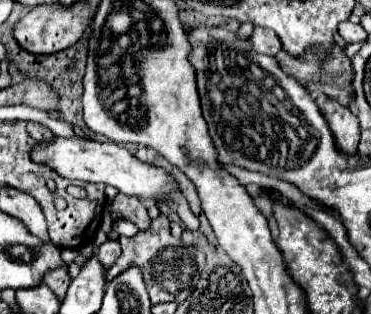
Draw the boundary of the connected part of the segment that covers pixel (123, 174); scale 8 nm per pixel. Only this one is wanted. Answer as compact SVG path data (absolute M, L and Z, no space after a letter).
M55 137L47 143L37 143L31 149L31 159L35 163L47 165L61 177L69 181L85 181L85 183L105 183L117 187L121 193L147 199L149 203L157 203L157 199L169 199L173 191L177 189L177 183L169 177L169 173L161 167L141 163L137 157L133 157L125 147L119 147L113 141L99 143L83 137Z

